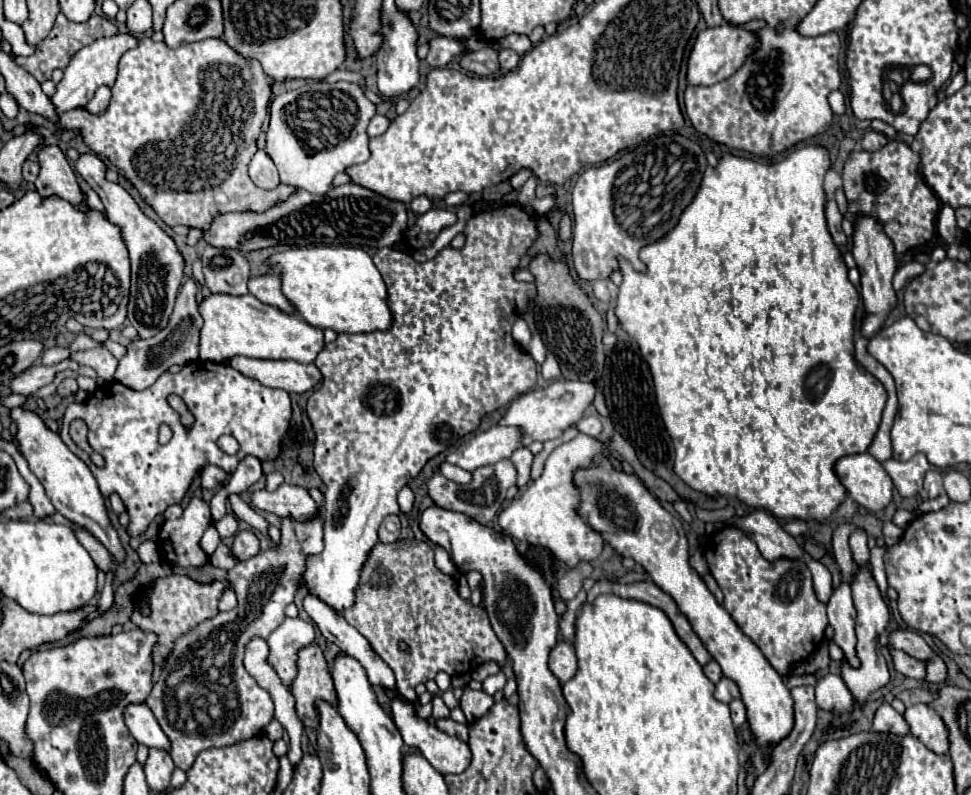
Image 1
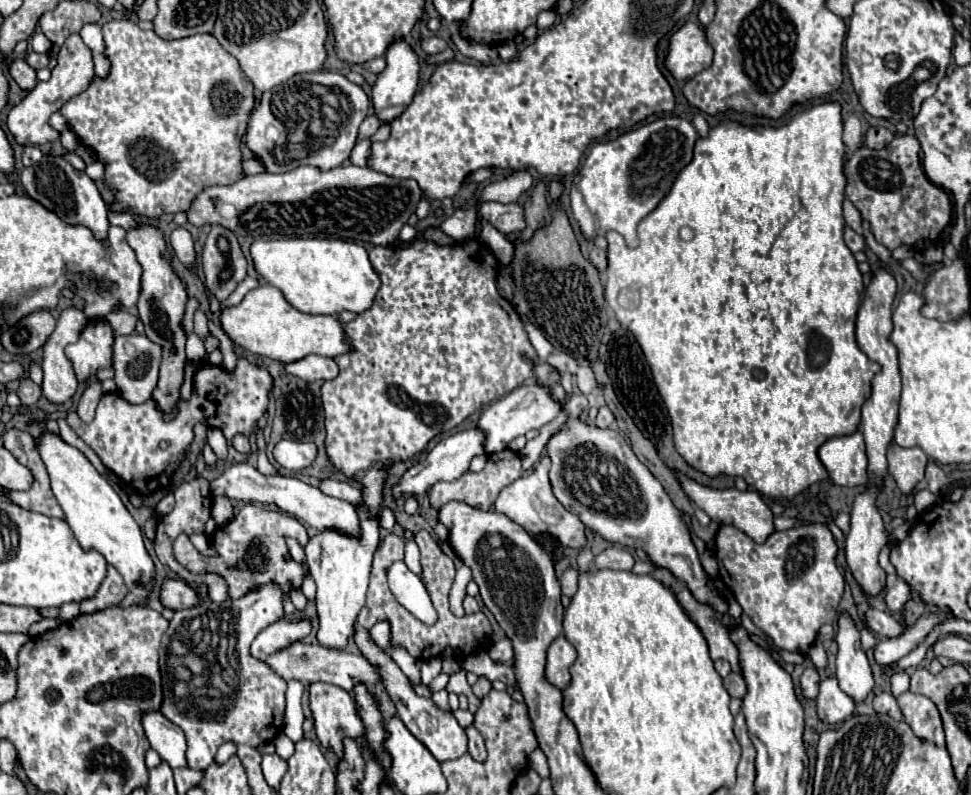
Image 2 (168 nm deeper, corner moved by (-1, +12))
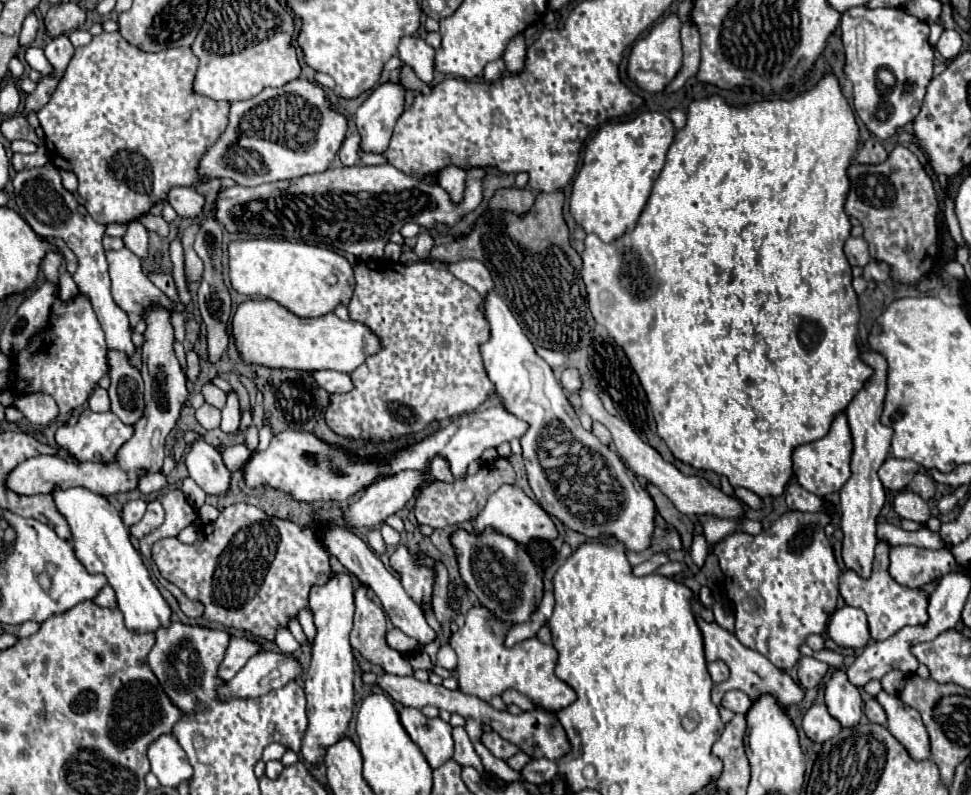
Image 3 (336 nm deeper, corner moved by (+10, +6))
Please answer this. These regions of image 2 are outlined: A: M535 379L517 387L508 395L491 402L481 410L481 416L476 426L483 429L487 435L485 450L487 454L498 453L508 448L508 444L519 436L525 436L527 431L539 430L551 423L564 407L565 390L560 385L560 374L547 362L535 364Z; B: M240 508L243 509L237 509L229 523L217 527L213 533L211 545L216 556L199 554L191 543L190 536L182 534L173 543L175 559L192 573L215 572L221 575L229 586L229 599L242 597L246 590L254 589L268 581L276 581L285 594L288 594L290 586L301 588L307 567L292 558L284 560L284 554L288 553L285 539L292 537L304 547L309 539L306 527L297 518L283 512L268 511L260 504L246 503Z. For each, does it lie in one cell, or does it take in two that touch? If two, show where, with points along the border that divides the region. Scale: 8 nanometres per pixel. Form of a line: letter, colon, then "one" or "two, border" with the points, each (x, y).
A: two, border (534, 380), (545, 384), (552, 394), (563, 403)
B: one

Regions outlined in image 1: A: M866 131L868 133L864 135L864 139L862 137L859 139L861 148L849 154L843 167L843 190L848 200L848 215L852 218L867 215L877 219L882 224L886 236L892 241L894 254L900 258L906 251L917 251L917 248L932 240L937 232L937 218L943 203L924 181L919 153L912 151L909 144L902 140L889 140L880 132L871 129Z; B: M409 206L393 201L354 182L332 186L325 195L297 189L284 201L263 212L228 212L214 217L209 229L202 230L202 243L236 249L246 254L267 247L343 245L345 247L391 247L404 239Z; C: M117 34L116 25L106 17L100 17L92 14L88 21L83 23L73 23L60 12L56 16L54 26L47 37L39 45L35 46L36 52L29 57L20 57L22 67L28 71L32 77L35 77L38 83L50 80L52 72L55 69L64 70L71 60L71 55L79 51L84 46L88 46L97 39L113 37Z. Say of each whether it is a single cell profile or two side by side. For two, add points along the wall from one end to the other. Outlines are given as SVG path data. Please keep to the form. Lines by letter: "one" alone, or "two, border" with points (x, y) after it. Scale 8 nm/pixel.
A: two, border (889, 140), (882, 148), (877, 150), (860, 149)
B: one
C: one

